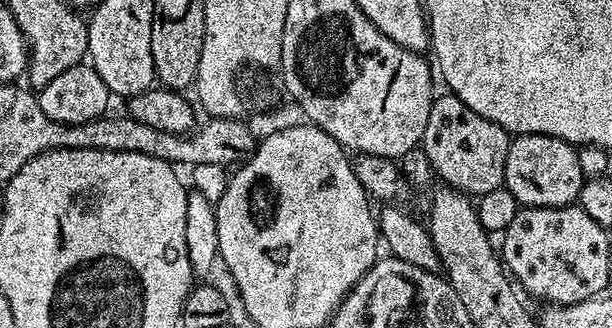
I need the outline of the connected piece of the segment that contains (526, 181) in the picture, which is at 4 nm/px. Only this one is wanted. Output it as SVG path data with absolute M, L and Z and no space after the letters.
M520 133L508 147L508 163L504 163L504 187L518 201L519 206L564 207L575 204L582 190L578 149L564 139L543 133Z

